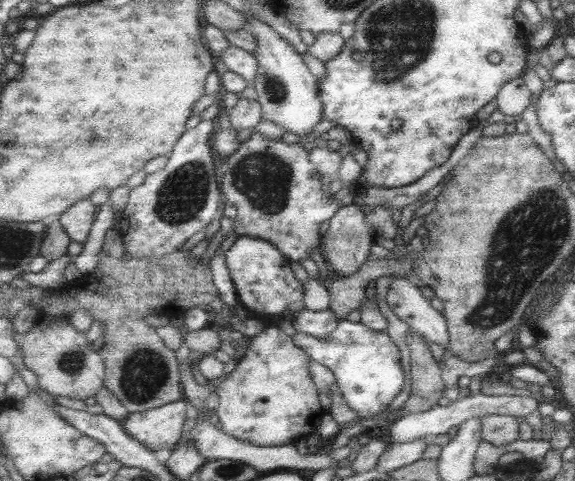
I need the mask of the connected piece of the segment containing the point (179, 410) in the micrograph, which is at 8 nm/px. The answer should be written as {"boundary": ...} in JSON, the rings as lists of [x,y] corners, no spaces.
{"boundary":[[[180,399],[158,408],[128,413],[121,425],[134,440],[151,451],[172,450],[187,419],[185,410],[186,402]]]}

